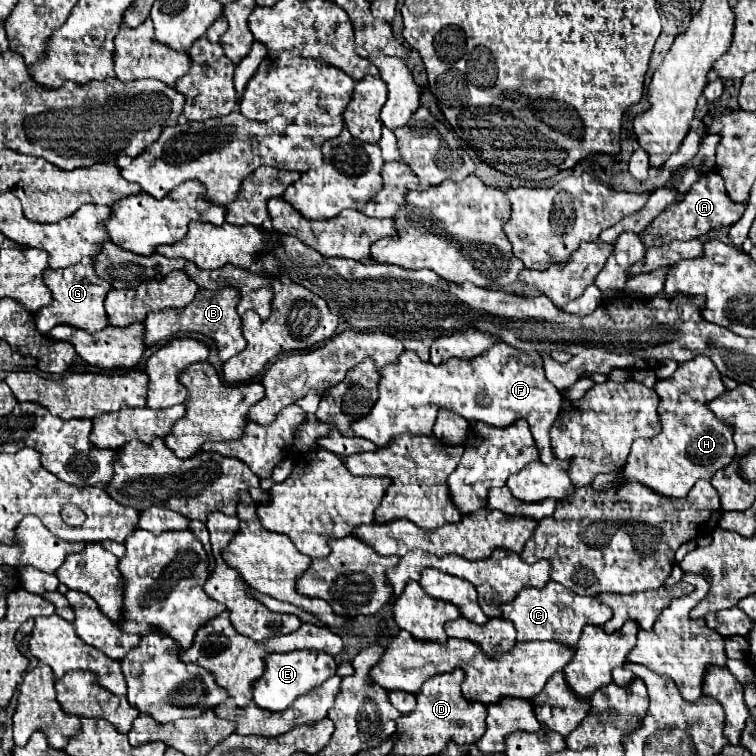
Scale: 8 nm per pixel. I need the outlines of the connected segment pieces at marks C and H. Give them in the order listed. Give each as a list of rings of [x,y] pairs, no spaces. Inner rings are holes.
[[[548,582],[544,588],[524,588],[516,594],[516,598],[508,604],[502,604],[502,618],[510,620],[518,632],[518,640],[556,640],[562,646],[576,646],[582,628],[586,624],[594,624],[594,626],[602,626],[612,618],[612,610],[604,604],[598,602],[598,598],[588,598],[588,596],[578,596],[572,590],[560,586],[558,582]]]
[[[698,356],[680,364],[670,378],[658,380],[654,390],[660,396],[658,418],[662,432],[654,438],[638,438],[632,444],[622,470],[622,482],[636,480],[656,494],[684,498],[698,480],[710,480],[716,470],[728,466],[736,456],[732,428],[720,422],[708,408],[708,402],[720,396],[726,388],[712,360]]]

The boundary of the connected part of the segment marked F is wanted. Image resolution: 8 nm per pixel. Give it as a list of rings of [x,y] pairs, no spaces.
[[[496,342],[492,348],[488,348],[486,352],[482,352],[480,356],[476,356],[472,360],[450,358],[448,362],[434,366],[430,362],[424,364],[412,350],[404,350],[404,354],[400,354],[396,364],[384,366],[384,370],[380,370],[380,398],[376,400],[374,408],[364,418],[352,422],[350,428],[352,428],[354,436],[366,438],[366,440],[374,442],[376,446],[384,446],[398,434],[432,434],[432,426],[436,422],[436,414],[440,408],[448,408],[466,420],[480,420],[480,422],[486,422],[496,428],[504,428],[516,420],[526,420],[530,426],[534,444],[540,452],[540,462],[548,464],[554,458],[548,432],[550,432],[552,422],[558,416],[562,396],[546,380],[544,368],[542,368],[542,362],[538,356],[532,356],[532,358],[528,358],[528,364],[522,364],[518,360],[518,354],[524,354],[524,352],[516,350],[512,346],[506,346],[504,342]]]

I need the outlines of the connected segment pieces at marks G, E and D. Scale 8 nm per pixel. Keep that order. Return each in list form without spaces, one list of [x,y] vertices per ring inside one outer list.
[[[76,264],[60,270],[46,268],[44,284],[52,292],[52,304],[36,312],[36,330],[40,330],[40,334],[48,334],[48,330],[52,330],[52,326],[58,324],[80,326],[82,330],[92,330],[92,332],[108,326],[108,318],[104,312],[104,298],[110,290],[110,284],[94,274],[92,264]]]
[[[294,650],[286,654],[268,654],[264,674],[256,678],[256,682],[252,684],[252,700],[262,710],[284,712],[286,706],[290,706],[298,696],[312,692],[334,674],[336,674],[334,658],[320,650]]]
[[[458,670],[450,674],[438,674],[426,680],[420,692],[416,694],[416,700],[418,700],[416,710],[410,712],[408,716],[404,714],[398,718],[396,734],[400,738],[416,740],[422,748],[426,748],[428,754],[440,754],[440,750],[446,750],[448,742],[456,742],[462,746],[462,744],[474,744],[476,740],[480,740],[486,728],[484,704],[468,702],[460,692],[460,684],[462,684],[462,672]]]

